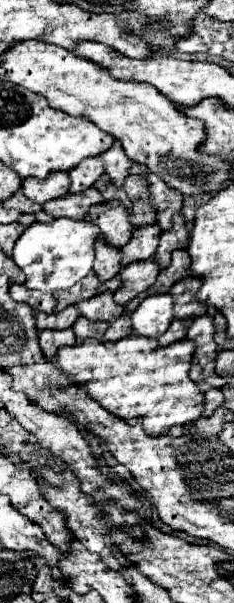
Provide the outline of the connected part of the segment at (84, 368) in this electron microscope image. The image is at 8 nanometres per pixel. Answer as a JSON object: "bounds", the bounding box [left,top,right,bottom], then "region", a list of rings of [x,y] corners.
{"bounds":[56,335,204,437],"region":[[[128,335],[110,345],[96,339],[86,339],[80,345],[60,347],[56,361],[58,367],[106,411],[128,421],[130,425],[134,425],[140,417],[144,431],[158,437],[172,425],[192,423],[204,411],[202,391],[188,377],[192,351],[194,343],[188,339],[162,347],[156,339]]]}

